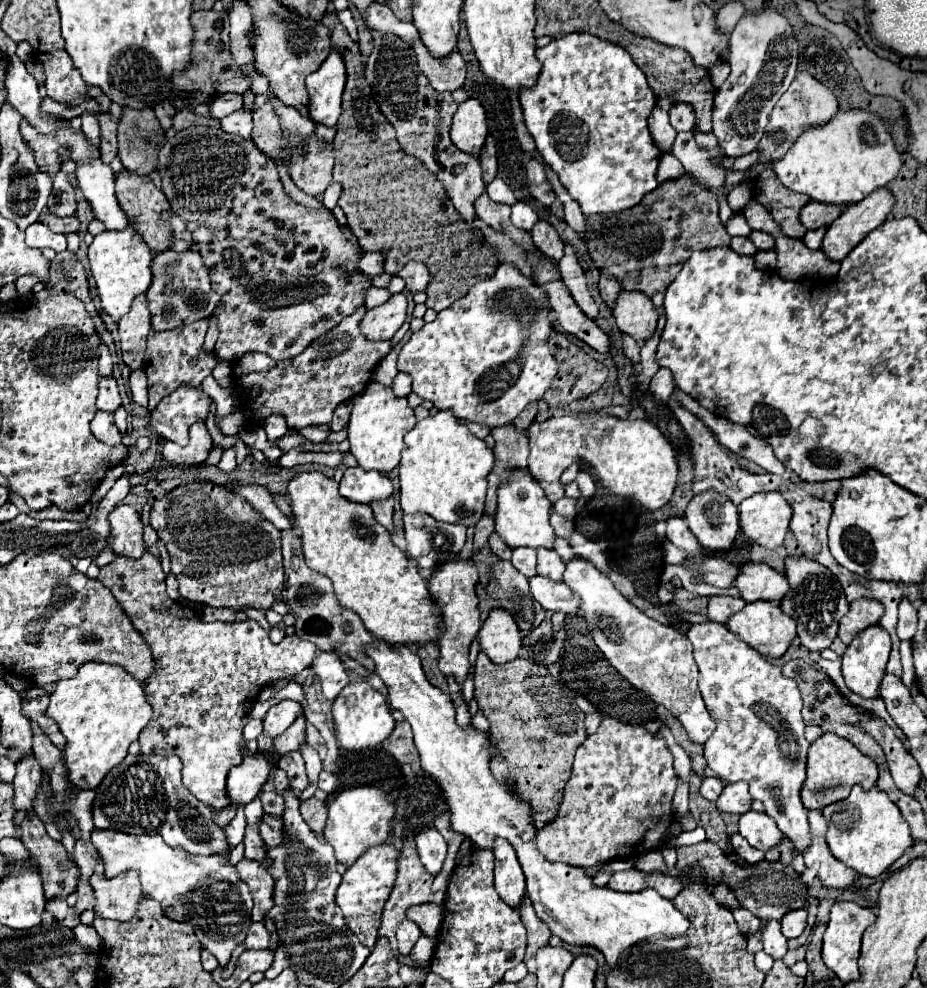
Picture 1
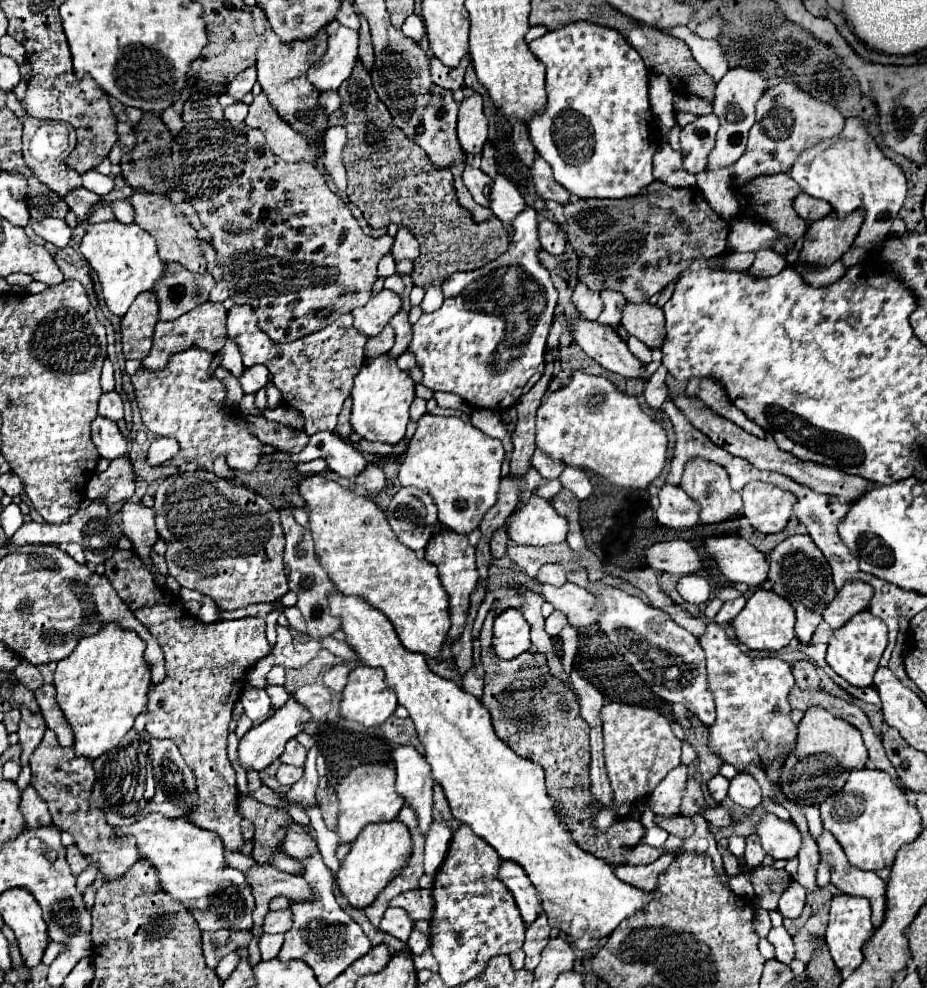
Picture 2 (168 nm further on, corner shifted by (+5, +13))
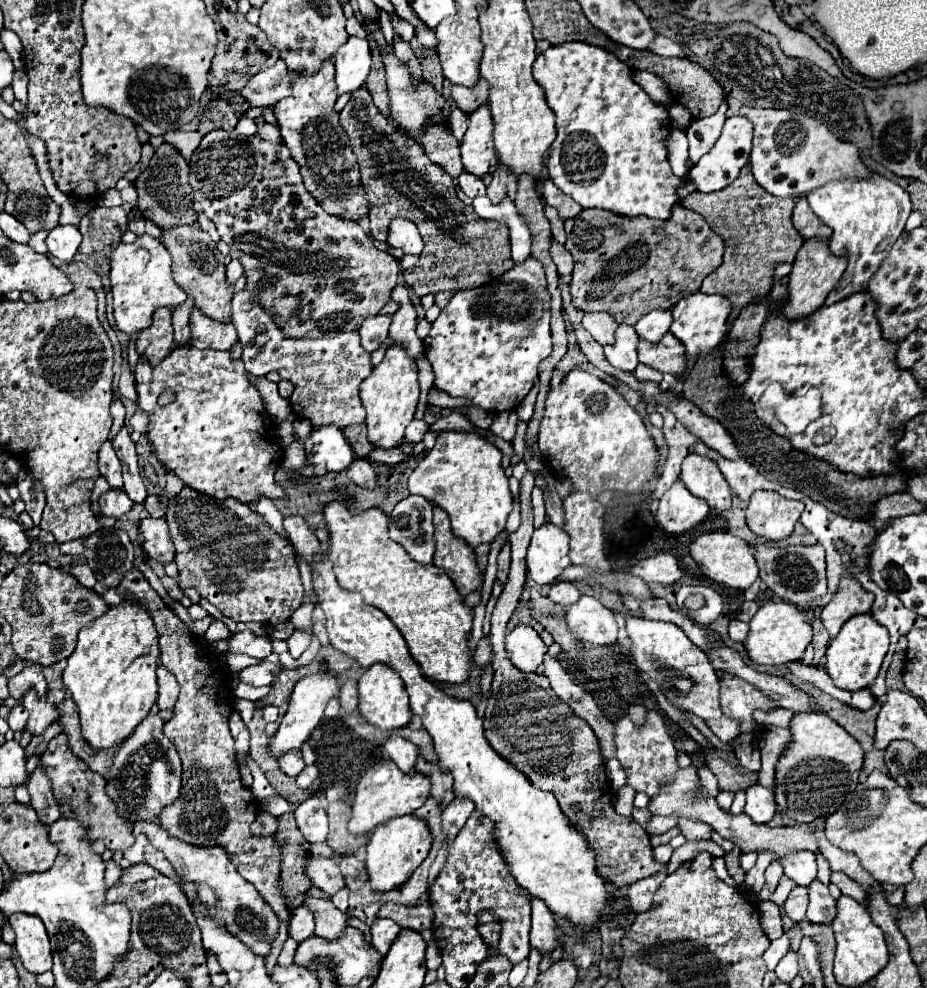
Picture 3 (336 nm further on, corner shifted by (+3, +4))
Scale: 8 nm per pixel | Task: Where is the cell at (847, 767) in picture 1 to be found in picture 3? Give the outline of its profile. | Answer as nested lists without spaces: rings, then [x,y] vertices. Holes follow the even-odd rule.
[[[822,712],[794,714],[794,718],[790,720],[790,732],[792,732],[792,740],[776,764],[776,788],[774,788],[776,804],[780,812],[786,814],[792,822],[812,824],[818,818],[826,818],[834,814],[844,802],[844,798],[850,792],[854,792],[864,764],[864,752],[860,744],[838,722],[834,722],[828,714]]]

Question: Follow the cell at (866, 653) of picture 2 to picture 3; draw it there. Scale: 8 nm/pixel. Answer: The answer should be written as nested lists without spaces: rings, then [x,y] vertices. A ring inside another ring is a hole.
[[[860,614],[860,616],[850,618],[842,626],[840,634],[834,640],[830,640],[824,666],[826,666],[826,672],[830,674],[832,682],[838,688],[860,690],[860,688],[868,688],[874,682],[886,652],[888,652],[886,628],[882,628],[882,624],[878,624],[870,614]]]

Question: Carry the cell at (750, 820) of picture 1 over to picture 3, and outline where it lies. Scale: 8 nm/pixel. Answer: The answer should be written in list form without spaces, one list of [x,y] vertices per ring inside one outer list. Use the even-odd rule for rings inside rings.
[[[798,852],[798,856],[786,856],[780,860],[784,866],[784,874],[794,880],[798,886],[810,886],[816,880],[816,856],[812,852]]]

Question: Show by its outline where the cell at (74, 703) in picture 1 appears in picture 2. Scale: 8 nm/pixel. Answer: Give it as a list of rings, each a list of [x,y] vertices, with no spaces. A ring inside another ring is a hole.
[[[106,625],[92,637],[82,637],[76,649],[72,651],[70,657],[64,661],[58,661],[56,671],[54,671],[54,687],[56,687],[56,703],[62,709],[66,721],[72,727],[74,733],[74,753],[78,757],[86,757],[88,761],[98,759],[112,747],[120,743],[120,739],[132,729],[134,719],[144,713],[146,703],[148,703],[148,687],[150,687],[150,675],[148,675],[148,665],[144,663],[144,653],[146,643],[134,633],[134,631],[124,631],[118,629],[116,625]]]

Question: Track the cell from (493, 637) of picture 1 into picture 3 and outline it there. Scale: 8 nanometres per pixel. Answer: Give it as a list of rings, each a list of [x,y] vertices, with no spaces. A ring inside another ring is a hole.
[[[520,624],[506,636],[506,652],[510,662],[522,672],[536,672],[548,652],[548,646],[534,628]]]

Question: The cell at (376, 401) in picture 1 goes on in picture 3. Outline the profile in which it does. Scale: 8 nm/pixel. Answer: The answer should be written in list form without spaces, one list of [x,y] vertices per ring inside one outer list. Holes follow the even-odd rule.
[[[392,344],[386,350],[384,360],[372,368],[372,374],[362,382],[360,392],[362,404],[368,412],[366,426],[368,426],[368,440],[384,450],[394,448],[404,438],[404,428],[412,422],[418,398],[420,398],[420,384],[418,384],[418,368],[412,356],[408,356],[402,344]]]

